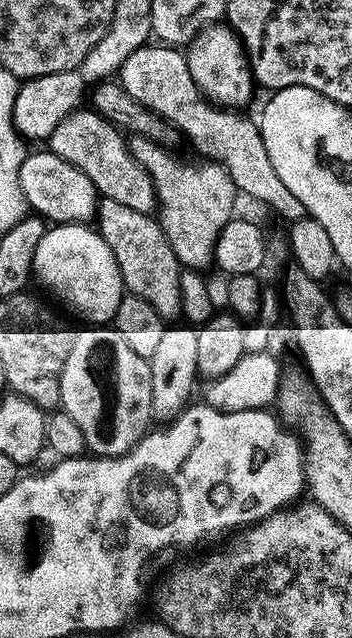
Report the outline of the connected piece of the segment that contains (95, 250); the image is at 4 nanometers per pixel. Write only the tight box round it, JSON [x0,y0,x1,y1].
[31,223,125,323]

